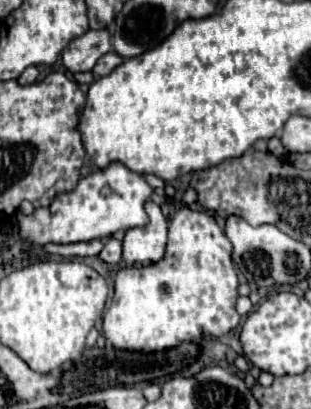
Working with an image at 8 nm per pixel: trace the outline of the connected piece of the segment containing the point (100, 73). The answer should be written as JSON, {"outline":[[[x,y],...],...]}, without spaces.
{"outline":[[[110,51],[110,53],[106,53],[102,59],[98,59],[98,63],[96,63],[94,69],[92,69],[92,75],[94,75],[94,77],[104,77],[104,75],[108,75],[114,67],[118,67],[120,63],[122,63],[122,57],[120,57],[118,53]]]}

